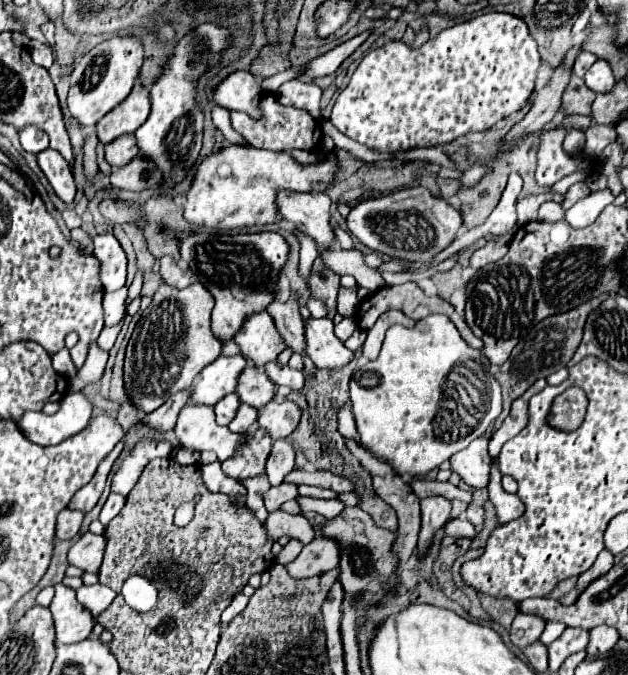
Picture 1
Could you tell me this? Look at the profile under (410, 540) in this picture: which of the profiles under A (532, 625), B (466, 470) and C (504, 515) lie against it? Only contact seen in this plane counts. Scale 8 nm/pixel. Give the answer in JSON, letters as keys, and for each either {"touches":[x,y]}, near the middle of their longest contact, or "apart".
{"A":"apart","B":"apart","C":"apart"}

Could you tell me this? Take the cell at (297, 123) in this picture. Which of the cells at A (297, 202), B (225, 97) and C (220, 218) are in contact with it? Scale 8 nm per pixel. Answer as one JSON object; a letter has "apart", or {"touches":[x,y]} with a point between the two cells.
{"A":"apart","B":{"touches":[249,114]},"C":{"touches":[266,149]}}

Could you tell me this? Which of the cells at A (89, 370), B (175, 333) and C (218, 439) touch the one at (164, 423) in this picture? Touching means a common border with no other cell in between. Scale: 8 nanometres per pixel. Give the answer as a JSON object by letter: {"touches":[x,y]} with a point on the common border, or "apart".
{"A":"apart","B":{"touches":[168,398]},"C":{"touches":[178,413]}}

